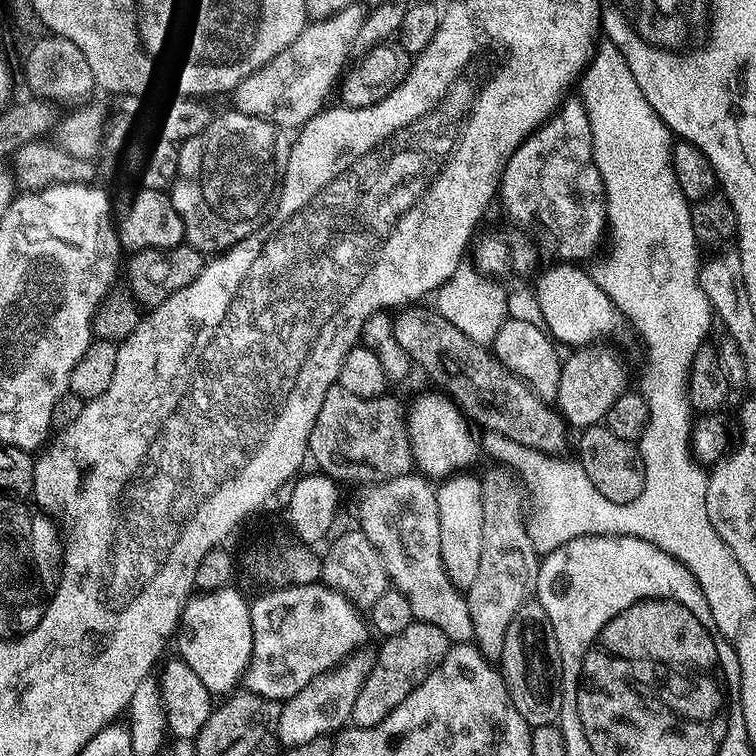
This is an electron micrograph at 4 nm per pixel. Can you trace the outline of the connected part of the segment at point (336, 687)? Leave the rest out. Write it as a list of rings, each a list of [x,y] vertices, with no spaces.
[[[358,650],[343,664],[329,672],[323,672],[298,694],[279,705],[280,713],[276,716],[276,736],[280,739],[281,749],[302,746],[306,742],[314,742],[314,738],[331,737],[341,731],[351,721],[354,708],[354,698],[362,688],[366,674],[372,668],[373,653],[368,650]]]

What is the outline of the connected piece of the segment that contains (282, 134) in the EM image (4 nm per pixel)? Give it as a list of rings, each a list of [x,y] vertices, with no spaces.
[[[239,110],[231,111],[216,114],[200,134],[183,142],[180,148],[180,172],[170,189],[174,206],[184,219],[187,243],[205,254],[227,252],[273,219],[294,143],[293,133],[273,120],[248,116]]]

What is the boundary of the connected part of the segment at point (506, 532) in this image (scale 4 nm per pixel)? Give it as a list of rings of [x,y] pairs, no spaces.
[[[488,466],[482,472],[482,559],[478,565],[478,575],[474,577],[474,586],[466,590],[470,618],[474,622],[474,642],[487,660],[499,662],[502,658],[502,646],[506,646],[506,630],[510,630],[510,622],[514,622],[514,614],[523,604],[533,599],[541,557],[534,550],[534,542],[530,542],[528,522],[526,519],[526,489],[519,475],[505,466]]]

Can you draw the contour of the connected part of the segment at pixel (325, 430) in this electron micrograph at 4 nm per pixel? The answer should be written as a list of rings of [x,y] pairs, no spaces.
[[[339,386],[326,390],[322,410],[314,418],[308,450],[321,473],[337,482],[368,480],[379,482],[407,476],[413,471],[412,439],[409,436],[409,409],[393,394],[358,398]]]

